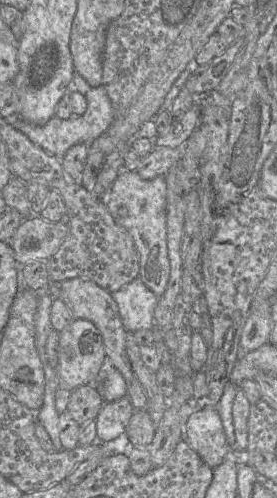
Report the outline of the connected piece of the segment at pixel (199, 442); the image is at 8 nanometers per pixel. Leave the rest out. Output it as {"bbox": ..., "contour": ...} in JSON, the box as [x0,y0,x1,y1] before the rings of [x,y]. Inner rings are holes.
{"bbox":[184,407,249,469],"contour":[[[217,407],[193,410],[185,424],[184,439],[212,469],[225,458],[237,465],[249,463],[246,449],[229,446]]]}

